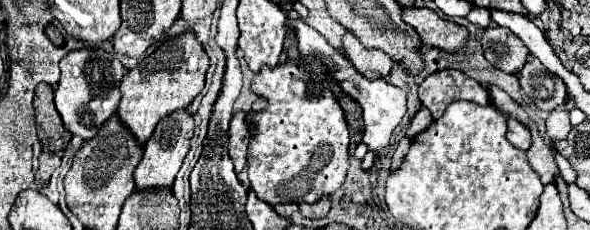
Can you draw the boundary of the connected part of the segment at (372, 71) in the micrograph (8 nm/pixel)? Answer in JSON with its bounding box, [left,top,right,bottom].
[343,32,395,80]

